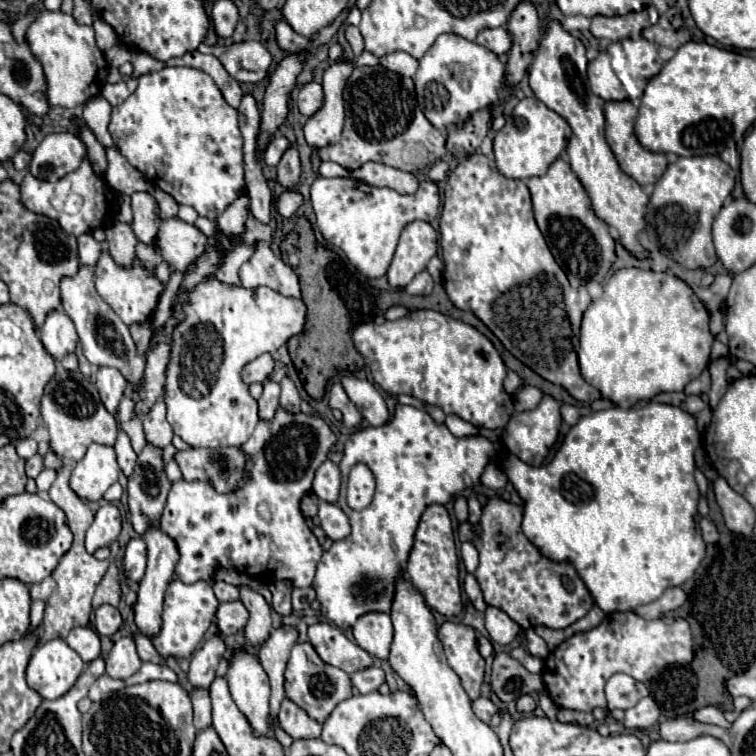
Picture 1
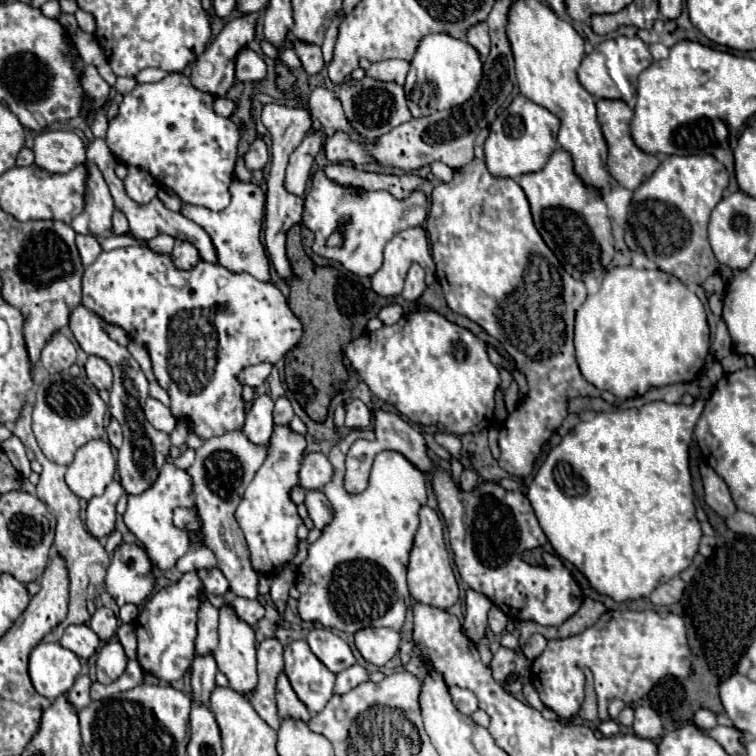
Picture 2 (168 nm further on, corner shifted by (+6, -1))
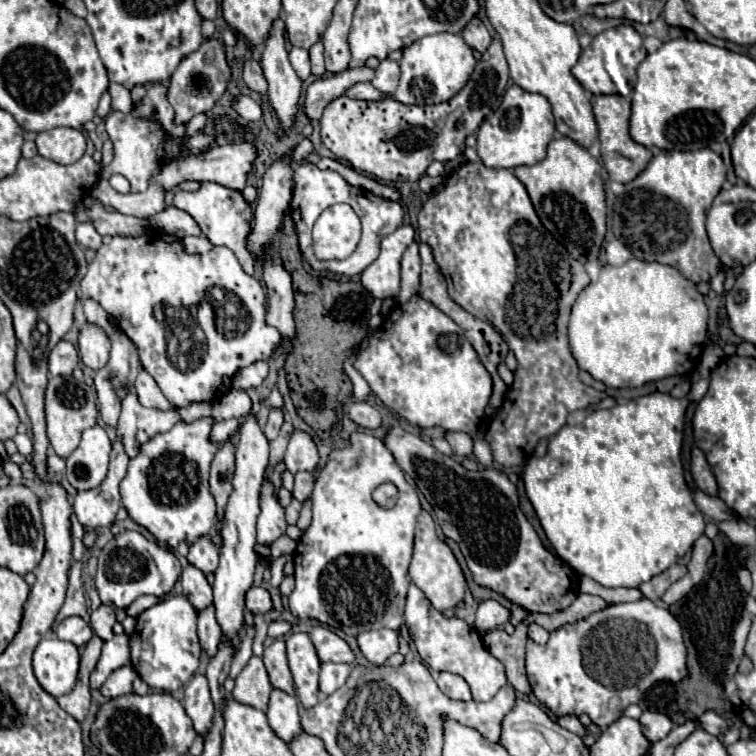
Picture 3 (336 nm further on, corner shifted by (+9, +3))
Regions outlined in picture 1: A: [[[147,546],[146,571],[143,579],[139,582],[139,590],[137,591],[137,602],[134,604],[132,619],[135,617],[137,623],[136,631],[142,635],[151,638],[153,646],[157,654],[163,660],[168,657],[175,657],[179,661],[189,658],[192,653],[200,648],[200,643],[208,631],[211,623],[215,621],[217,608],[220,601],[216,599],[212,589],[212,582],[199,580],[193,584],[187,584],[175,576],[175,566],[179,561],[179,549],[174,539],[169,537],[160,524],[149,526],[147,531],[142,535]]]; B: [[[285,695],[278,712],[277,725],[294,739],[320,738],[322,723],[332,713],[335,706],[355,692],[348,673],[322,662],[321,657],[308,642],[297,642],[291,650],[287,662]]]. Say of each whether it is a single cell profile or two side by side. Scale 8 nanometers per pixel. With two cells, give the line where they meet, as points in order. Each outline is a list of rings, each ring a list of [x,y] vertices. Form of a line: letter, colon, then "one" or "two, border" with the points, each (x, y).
A: two, border (174, 575), (164, 590), (161, 624), (157, 633), (150, 637)
B: two, border (286, 696), (304, 709), (321, 724)

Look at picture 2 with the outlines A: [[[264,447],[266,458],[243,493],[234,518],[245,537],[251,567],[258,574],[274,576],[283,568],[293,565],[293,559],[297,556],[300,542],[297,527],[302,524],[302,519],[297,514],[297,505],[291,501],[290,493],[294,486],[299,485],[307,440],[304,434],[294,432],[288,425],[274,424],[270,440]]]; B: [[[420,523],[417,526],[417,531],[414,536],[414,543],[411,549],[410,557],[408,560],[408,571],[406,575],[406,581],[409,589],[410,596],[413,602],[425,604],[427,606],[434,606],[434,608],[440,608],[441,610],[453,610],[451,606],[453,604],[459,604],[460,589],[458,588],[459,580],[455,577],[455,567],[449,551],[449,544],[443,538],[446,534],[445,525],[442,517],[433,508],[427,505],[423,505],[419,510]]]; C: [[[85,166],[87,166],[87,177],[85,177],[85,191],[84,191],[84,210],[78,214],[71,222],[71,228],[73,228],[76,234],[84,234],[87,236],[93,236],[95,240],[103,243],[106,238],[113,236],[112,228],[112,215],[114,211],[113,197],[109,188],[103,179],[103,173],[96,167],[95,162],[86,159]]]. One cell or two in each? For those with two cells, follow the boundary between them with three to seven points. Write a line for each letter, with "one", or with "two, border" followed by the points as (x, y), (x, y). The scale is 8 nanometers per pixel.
A: one
B: one
C: one

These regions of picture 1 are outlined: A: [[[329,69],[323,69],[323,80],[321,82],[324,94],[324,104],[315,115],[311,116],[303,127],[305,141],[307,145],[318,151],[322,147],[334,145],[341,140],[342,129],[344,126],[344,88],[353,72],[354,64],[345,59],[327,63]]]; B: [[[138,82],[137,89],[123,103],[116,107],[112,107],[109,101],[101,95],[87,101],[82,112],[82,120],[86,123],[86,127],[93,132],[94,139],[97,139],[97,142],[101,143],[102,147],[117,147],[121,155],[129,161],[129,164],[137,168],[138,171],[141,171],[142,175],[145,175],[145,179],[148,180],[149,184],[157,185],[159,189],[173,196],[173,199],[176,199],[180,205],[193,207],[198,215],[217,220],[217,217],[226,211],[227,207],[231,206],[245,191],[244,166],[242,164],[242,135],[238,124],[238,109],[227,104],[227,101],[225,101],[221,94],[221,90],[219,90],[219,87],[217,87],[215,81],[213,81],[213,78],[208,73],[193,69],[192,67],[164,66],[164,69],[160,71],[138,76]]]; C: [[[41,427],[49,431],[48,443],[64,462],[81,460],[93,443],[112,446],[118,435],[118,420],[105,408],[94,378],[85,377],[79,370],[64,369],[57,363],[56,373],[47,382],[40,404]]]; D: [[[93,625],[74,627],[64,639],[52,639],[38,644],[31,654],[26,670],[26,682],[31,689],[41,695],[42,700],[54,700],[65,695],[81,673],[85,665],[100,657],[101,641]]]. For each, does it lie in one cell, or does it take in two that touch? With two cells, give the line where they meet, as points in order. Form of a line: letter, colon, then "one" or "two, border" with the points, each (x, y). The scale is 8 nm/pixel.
A: one
B: two, border (112, 107), (107, 130), (114, 146)
C: one
D: two, border (64, 640), (75, 652), (85, 664)

